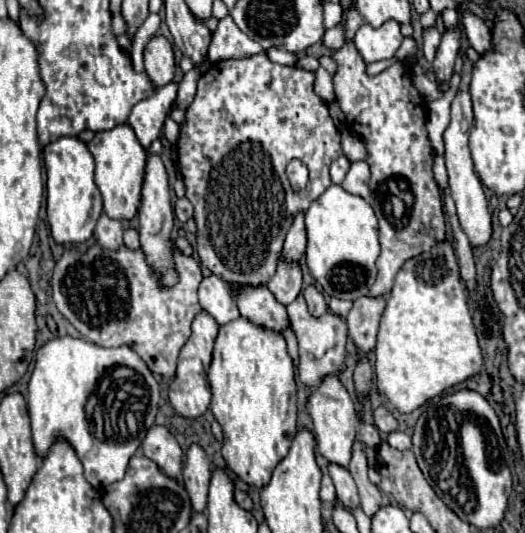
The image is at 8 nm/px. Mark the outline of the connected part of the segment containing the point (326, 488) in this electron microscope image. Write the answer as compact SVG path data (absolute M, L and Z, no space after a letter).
M323 474L323 482L321 482L321 500L335 502L335 488L333 488L333 482L327 474Z

